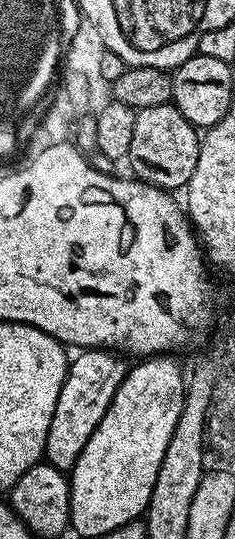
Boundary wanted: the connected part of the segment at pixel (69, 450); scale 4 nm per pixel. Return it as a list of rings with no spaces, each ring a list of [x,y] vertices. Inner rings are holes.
[[[92,348],[79,351],[75,356],[78,357],[69,361],[64,386],[60,386],[56,410],[52,410],[44,453],[45,463],[56,466],[56,470],[67,474],[73,472],[84,446],[88,446],[88,438],[92,438],[92,430],[100,426],[100,418],[104,418],[128,371],[128,364],[125,364],[127,361],[113,350]]]

